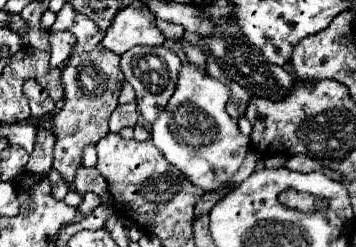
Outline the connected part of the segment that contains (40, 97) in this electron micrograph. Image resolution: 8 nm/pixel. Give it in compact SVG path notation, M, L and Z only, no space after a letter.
M28 80L28 84L24 84L24 94L30 100L32 116L36 120L40 120L44 116L50 116L54 112L54 100L48 98L48 94L44 92L44 88L36 80Z

